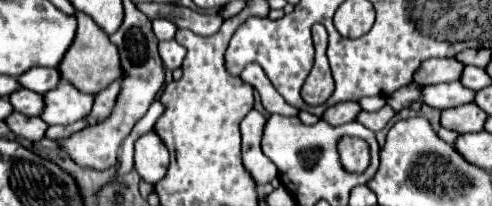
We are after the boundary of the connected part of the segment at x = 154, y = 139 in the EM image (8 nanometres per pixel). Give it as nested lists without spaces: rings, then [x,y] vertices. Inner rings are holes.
[[[154,130],[146,132],[136,140],[134,152],[134,168],[148,184],[156,184],[164,178],[168,168],[168,148],[158,138]]]

